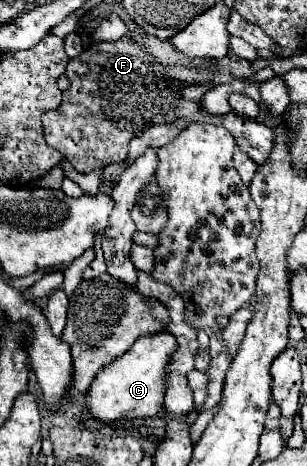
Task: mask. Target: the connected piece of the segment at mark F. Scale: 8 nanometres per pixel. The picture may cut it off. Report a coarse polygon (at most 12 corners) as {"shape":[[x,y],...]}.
{"shape":[[134,39],[68,61],[46,143],[78,173],[178,117],[224,125],[258,165],[274,129],[208,117]]}

